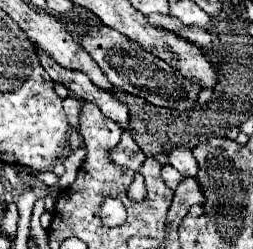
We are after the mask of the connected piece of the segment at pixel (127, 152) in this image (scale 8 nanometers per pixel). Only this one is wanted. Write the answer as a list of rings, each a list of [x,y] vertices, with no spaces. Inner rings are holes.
[[[122,133],[120,143],[114,149],[110,149],[110,159],[112,159],[112,163],[116,163],[120,167],[128,167],[128,169],[138,171],[146,156],[134,139],[130,137],[130,133]]]

